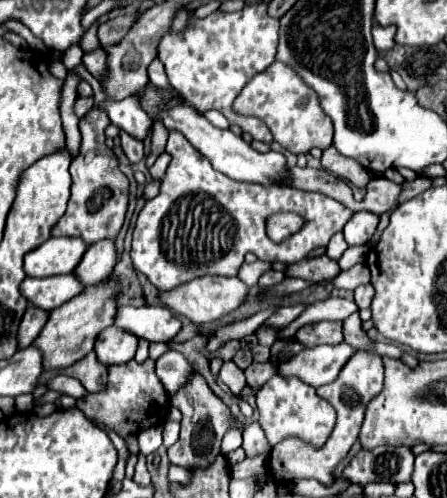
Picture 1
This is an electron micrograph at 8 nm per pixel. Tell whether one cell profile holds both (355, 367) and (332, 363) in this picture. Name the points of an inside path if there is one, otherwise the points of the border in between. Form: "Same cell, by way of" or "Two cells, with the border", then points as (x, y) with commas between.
Two cells, with the border (316, 389), (324, 386), (324, 384), (333, 382), (338, 377), (340, 370), (343, 370), (344, 364), (358, 352)

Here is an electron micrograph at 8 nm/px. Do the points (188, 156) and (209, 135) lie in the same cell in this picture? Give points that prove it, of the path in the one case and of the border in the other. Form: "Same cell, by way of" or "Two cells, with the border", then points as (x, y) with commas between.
Two cells, with the border (170, 131), (181, 132), (187, 138), (187, 141), (196, 150), (199, 150), (210, 161), (210, 164), (222, 174), (240, 182), (271, 186)

